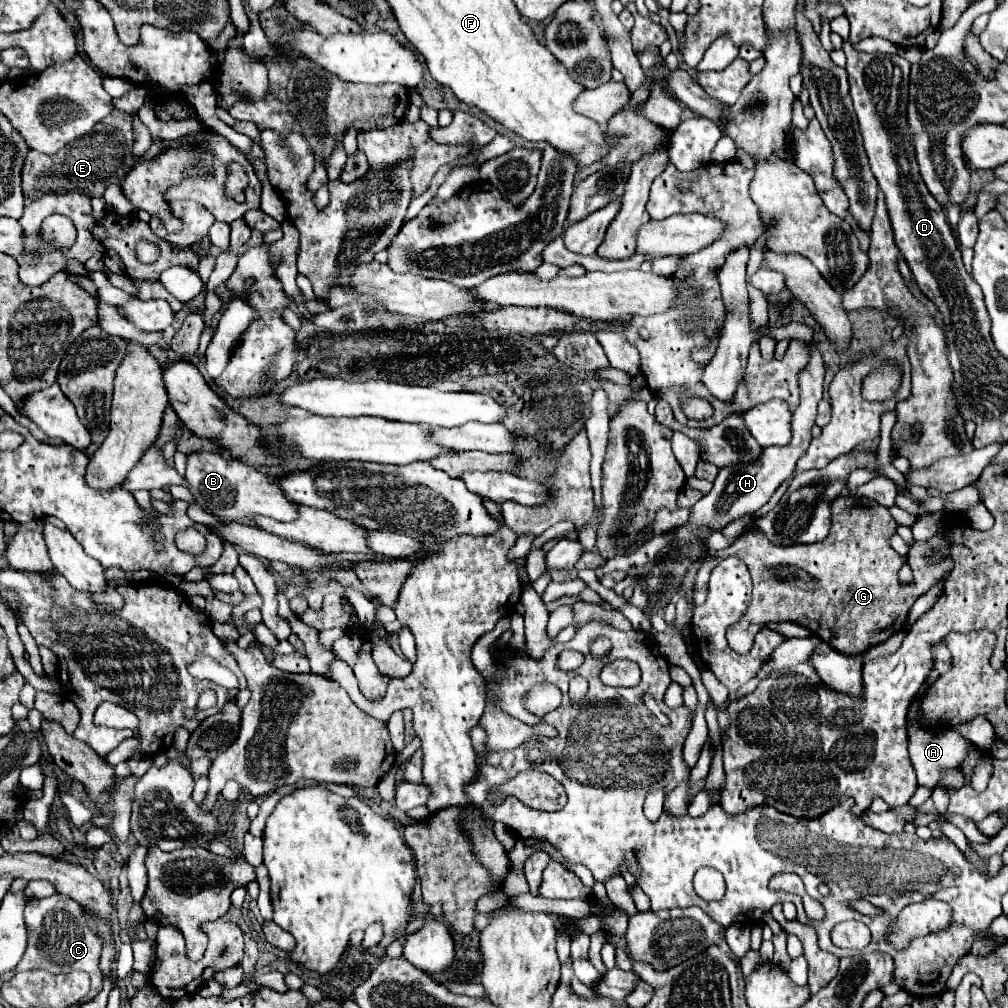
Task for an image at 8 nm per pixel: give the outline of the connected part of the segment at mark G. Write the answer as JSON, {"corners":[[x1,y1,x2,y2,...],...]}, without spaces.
{"corners":[[836,497,830,505,832,513,832,527,830,533,824,541,818,543,808,543,808,545,788,545,788,547,778,547,764,537,764,533,756,527,746,529,730,547,718,551,712,559,706,559,702,567,698,569,696,585,694,585,694,601,700,603,700,597,704,601,708,593,708,577,712,569,718,565,720,559,728,555,740,557,752,575,752,585,754,585,754,595,750,601,748,611,742,615,742,619,734,625,728,627,728,643,732,645,734,651,738,653,748,653,752,647,752,641,756,633,764,627,764,623,778,623,778,621,792,621,800,623,802,627,810,629,814,635,818,635,822,641,832,645,840,653,856,655,866,651,872,645,878,645,886,641,890,635,898,633,906,625,906,617,914,601,920,597,920,591,926,591,920,583,902,583,898,579,898,571,906,557,898,555,890,547,890,537,896,533,896,521,892,519,888,509,880,509,880,505,872,501,852,501,844,497]]}

